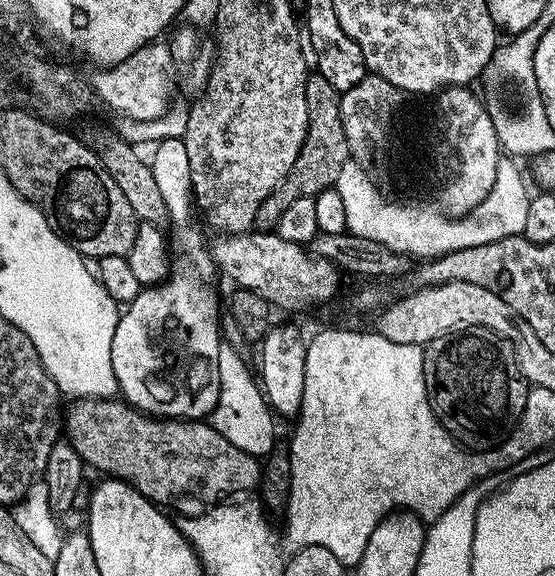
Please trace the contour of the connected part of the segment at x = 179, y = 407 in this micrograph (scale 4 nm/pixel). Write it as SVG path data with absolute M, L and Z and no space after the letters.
M184 139L158 140L153 150L151 167L155 183L159 186L159 194L163 194L163 206L167 206L168 227L173 227L171 248L174 253L185 253L178 260L176 257L168 280L156 286L142 287L139 295L118 315L111 338L111 366L115 370L120 395L131 407L158 418L205 420L212 417L219 402L219 350L223 343L219 315L217 316L217 296L205 281L209 276L209 268L211 272L211 256L208 251L201 252L205 236L201 233L202 225L199 220L197 225L197 220L193 217L195 201L191 182L191 158L187 158Z

